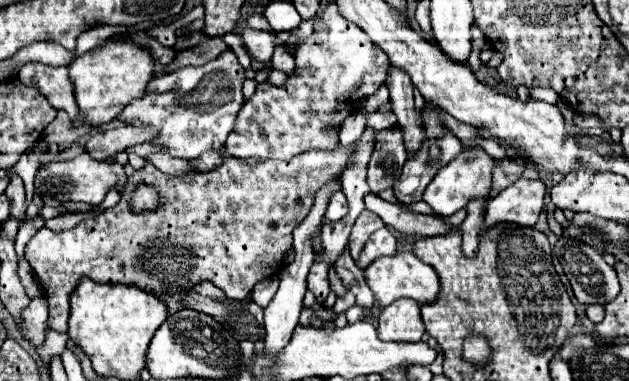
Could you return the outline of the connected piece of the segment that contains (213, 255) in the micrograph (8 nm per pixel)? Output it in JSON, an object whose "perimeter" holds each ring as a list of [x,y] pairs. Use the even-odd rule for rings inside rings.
{"perimeter":[[[338,148],[338,150],[332,150],[332,152],[322,152],[322,150],[308,150],[304,154],[298,154],[296,158],[292,158],[290,162],[282,162],[282,160],[264,160],[260,162],[258,166],[248,166],[244,160],[238,160],[238,158],[228,158],[222,166],[210,170],[210,172],[188,172],[188,174],[182,174],[182,176],[168,176],[168,174],[162,174],[158,168],[154,168],[150,162],[144,166],[144,170],[140,172],[134,172],[134,176],[128,180],[128,186],[126,186],[126,192],[122,194],[122,200],[114,206],[114,208],[108,208],[104,210],[102,214],[94,216],[94,218],[88,218],[88,220],[82,220],[76,228],[72,230],[66,230],[66,232],[52,232],[48,228],[40,228],[32,240],[28,242],[26,250],[24,250],[24,258],[30,262],[32,270],[34,270],[34,276],[38,278],[46,298],[48,298],[48,304],[50,304],[50,328],[52,330],[58,330],[58,332],[66,332],[68,330],[68,320],[66,320],[66,310],[70,306],[70,294],[72,290],[76,288],[76,284],[80,282],[82,276],[87,276],[95,282],[109,283],[109,282],[124,282],[124,284],[136,284],[148,292],[152,292],[154,296],[160,298],[160,294],[164,294],[164,290],[172,290],[172,294],[176,296],[182,296],[186,294],[196,282],[202,282],[202,280],[212,280],[216,286],[220,286],[224,290],[224,294],[228,294],[228,298],[232,300],[244,300],[250,296],[252,288],[256,282],[260,282],[262,278],[270,278],[274,276],[276,272],[282,270],[282,264],[284,264],[284,254],[292,248],[292,230],[308,216],[308,210],[312,208],[312,202],[314,202],[314,194],[320,186],[324,186],[324,182],[330,182],[334,176],[342,174],[344,172],[344,162],[348,162],[348,154],[352,152],[352,148]],[[138,184],[154,184],[154,188],[158,190],[160,194],[160,206],[154,210],[154,212],[142,212],[142,214],[134,214],[130,210],[130,196],[134,192],[134,186]]]}

